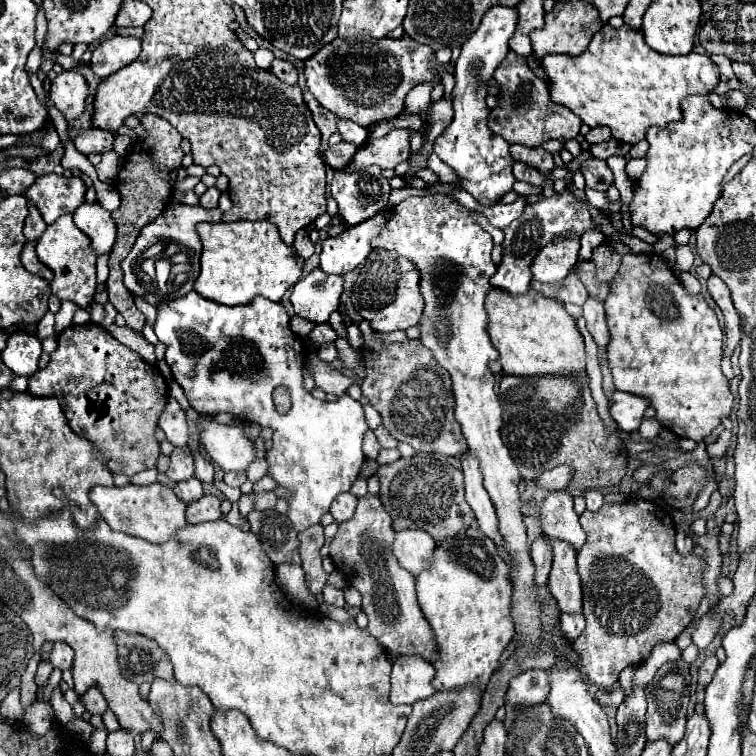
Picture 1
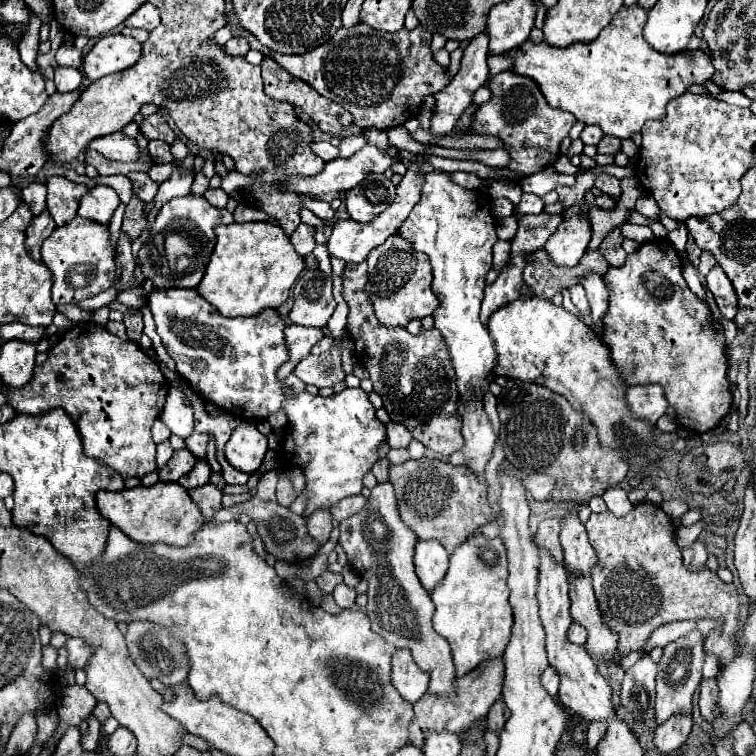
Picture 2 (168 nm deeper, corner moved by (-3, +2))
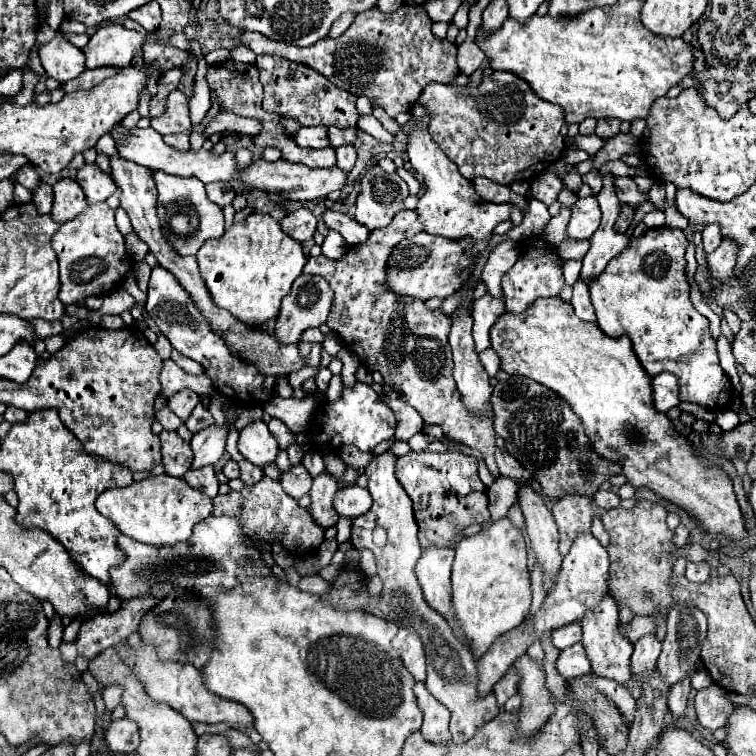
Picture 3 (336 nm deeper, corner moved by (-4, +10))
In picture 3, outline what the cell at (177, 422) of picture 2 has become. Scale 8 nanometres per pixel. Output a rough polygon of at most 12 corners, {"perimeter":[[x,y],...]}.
{"perimeter":[[180,390],[168,398],[168,408],[182,420],[192,414],[198,394]]}

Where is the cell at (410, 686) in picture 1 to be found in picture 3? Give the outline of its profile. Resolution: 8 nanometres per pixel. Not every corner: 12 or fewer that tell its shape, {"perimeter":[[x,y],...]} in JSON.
{"perimeter":[[400,628],[392,646],[414,680],[426,680],[420,638]]}

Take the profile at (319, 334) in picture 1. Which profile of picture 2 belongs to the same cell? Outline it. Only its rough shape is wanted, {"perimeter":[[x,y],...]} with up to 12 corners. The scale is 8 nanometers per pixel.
{"perimeter":[[287,326],[289,361],[279,367],[284,380],[323,338],[321,328]]}

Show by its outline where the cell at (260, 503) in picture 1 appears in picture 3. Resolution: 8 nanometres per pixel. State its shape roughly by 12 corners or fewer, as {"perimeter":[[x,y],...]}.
{"perimeter":[[302,464],[282,472],[280,484],[288,496],[308,494],[312,478]]}

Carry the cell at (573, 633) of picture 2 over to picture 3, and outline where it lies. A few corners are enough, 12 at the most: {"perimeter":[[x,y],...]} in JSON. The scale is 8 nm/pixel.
{"perimeter":[[580,622],[566,624],[552,632],[552,642],[560,650],[580,642]]}

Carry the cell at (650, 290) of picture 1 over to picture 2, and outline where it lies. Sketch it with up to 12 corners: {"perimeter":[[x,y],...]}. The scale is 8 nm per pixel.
{"perimeter":[[665,238],[607,270],[601,338],[679,426],[729,414],[725,338]]}

